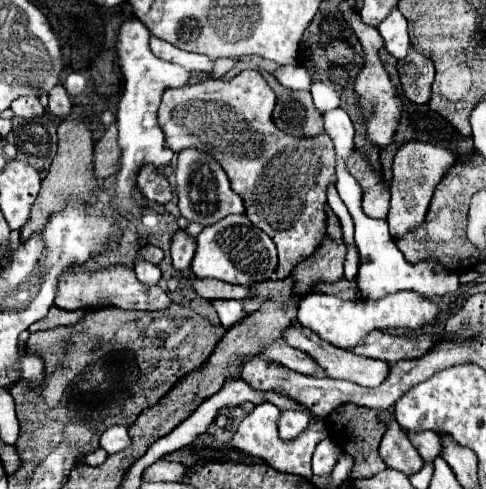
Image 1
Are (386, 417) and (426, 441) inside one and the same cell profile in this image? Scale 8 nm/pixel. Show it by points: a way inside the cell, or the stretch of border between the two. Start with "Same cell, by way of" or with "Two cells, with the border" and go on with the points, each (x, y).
Two cells, with the border (407, 432), (409, 440), (412, 442), (412, 445), (416, 447), (418, 453), (422, 456), (423, 462), (425, 464)

